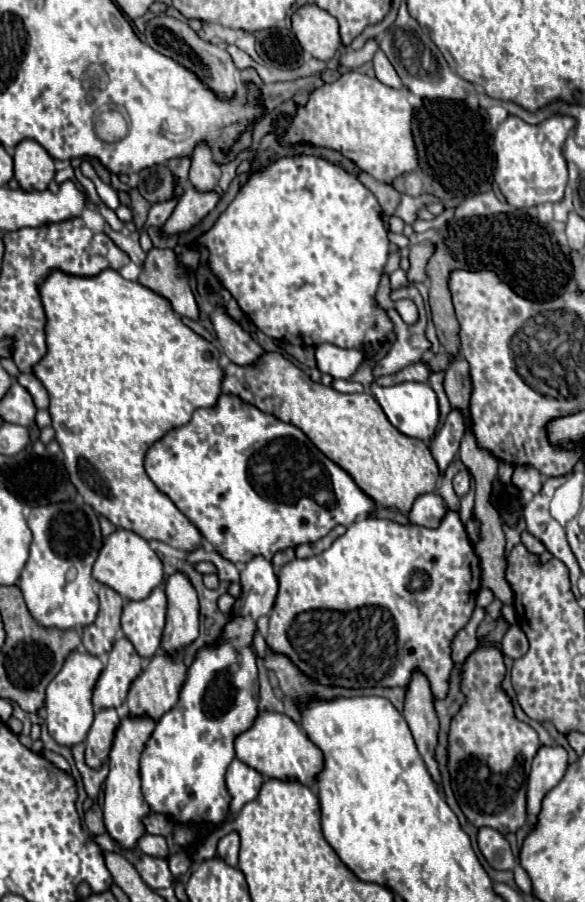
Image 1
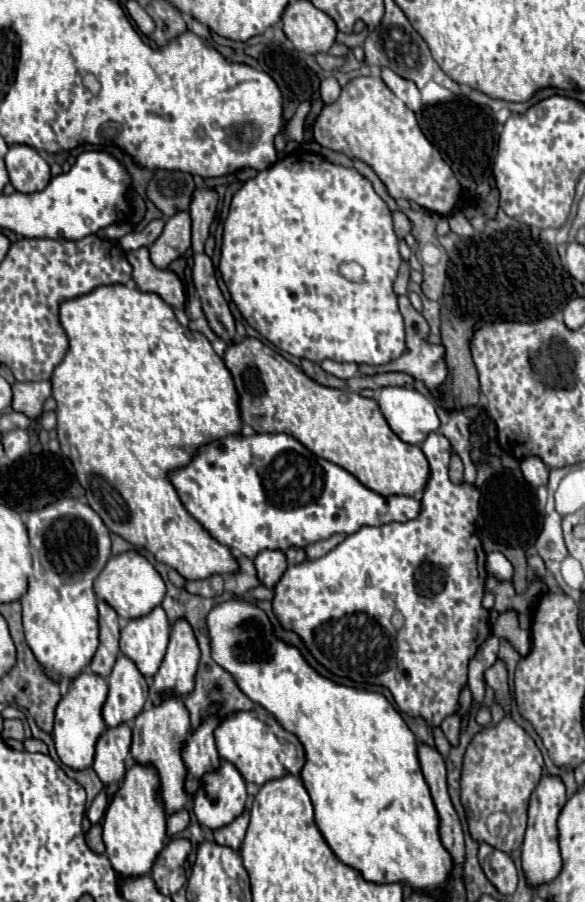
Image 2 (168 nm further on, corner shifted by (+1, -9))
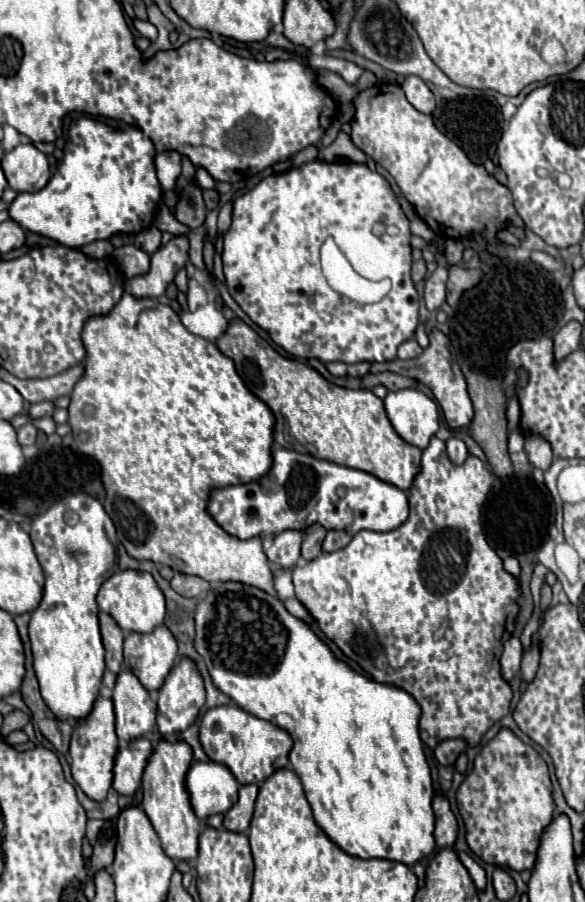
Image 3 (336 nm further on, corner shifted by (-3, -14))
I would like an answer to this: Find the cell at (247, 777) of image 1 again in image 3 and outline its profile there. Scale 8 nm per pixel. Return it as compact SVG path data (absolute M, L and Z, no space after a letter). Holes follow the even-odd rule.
M213 761L191 763L185 775L185 787L191 807L201 821L215 813L227 813L239 791L239 783L231 771Z

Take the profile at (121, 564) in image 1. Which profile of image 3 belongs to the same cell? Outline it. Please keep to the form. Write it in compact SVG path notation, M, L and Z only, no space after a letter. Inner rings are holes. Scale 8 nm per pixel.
M133 569L111 575L97 593L97 605L101 611L107 611L127 633L151 633L163 623L165 617L165 597L155 579L151 577L151 573Z

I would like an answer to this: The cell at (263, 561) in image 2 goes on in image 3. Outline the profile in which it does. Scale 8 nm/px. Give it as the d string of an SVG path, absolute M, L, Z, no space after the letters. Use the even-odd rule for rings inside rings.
M287 529L273 537L273 541L267 545L267 557L269 561L277 561L281 567L295 567L301 557L301 541L305 537L305 531Z

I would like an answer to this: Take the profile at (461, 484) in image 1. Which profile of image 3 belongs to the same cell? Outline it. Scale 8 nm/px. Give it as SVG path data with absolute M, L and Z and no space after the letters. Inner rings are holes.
M451 437L451 439L447 441L447 453L449 453L449 459L451 459L455 465L463 463L463 461L467 459L467 455L469 455L465 443L463 443L461 439L457 439L457 437Z

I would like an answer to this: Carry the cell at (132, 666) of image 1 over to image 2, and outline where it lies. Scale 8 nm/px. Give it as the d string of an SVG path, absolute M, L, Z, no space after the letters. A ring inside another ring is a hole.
M125 654L117 656L117 662L107 676L109 694L103 704L103 720L107 726L117 726L121 722L133 720L139 710L143 710L147 700L147 684L143 674L137 670L135 662Z

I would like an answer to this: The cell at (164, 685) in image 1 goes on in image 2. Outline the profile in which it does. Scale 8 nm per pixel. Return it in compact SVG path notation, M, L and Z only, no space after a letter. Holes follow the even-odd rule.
M179 696L163 698L159 706L143 710L135 718L135 726L133 726L131 756L135 762L155 762L155 768L159 770L159 778L161 778L161 796L167 814L181 810L187 802L187 794L183 794L185 766L183 760L179 758L179 746L183 744L187 732L189 732L189 710Z

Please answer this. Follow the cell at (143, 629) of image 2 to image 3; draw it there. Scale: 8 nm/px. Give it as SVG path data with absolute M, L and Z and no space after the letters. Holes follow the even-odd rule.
M159 625L147 635L125 635L123 655L127 669L135 673L143 687L147 691L157 691L177 663L177 641L165 625Z

